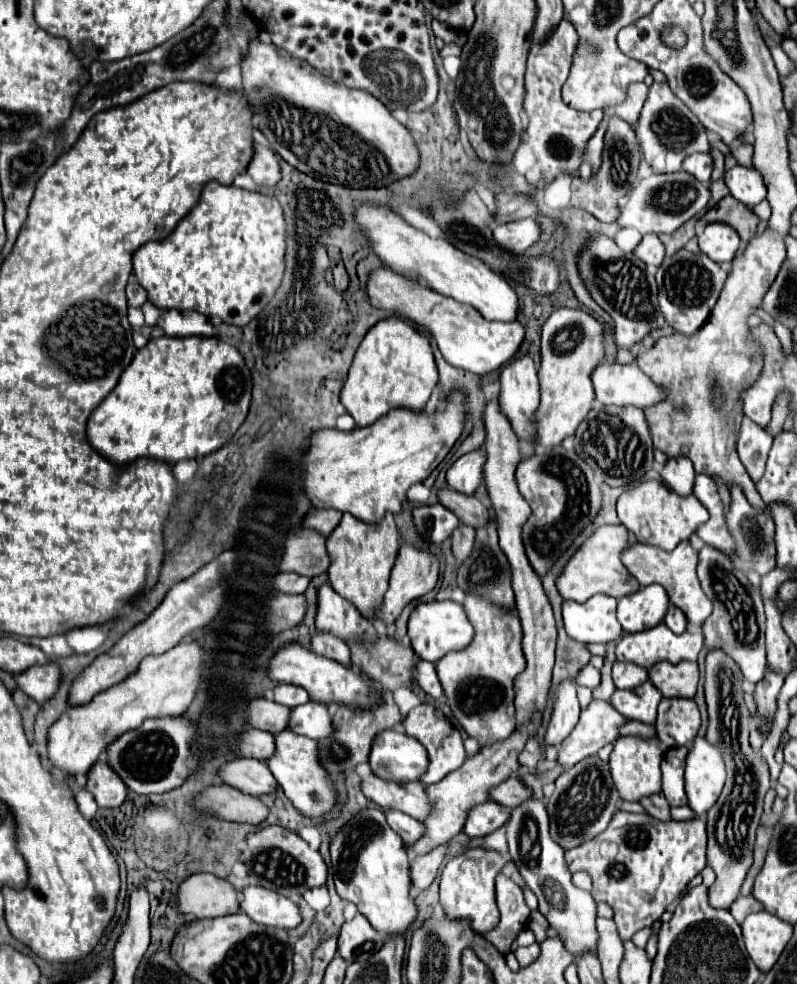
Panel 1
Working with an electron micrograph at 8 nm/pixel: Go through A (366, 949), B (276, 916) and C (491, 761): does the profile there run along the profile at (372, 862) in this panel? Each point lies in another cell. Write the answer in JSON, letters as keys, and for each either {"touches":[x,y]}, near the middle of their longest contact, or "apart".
{"A":{"touches":[371,924]},"B":"apart","C":{"touches":[407,850]}}

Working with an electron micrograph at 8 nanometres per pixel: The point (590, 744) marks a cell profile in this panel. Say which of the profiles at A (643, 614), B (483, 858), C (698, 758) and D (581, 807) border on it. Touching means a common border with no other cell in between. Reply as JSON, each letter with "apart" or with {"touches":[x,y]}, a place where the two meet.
{"A":"apart","B":"apart","C":"apart","D":{"touches":[581,760]}}

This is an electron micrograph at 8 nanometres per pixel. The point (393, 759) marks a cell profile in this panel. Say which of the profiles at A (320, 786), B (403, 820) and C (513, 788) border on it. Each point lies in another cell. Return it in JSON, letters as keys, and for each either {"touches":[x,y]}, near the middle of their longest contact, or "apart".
{"A":"apart","B":"apart","C":"apart"}

